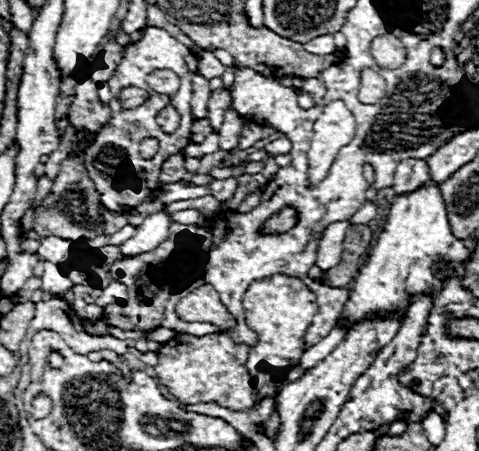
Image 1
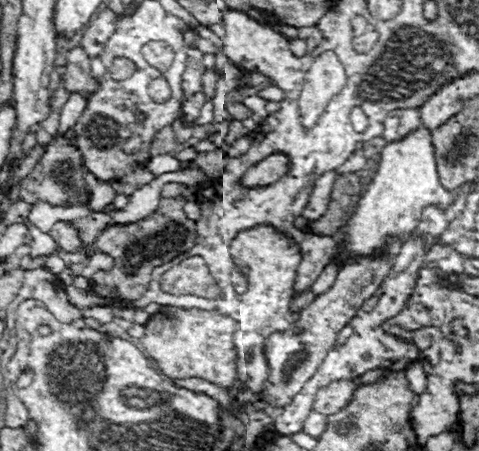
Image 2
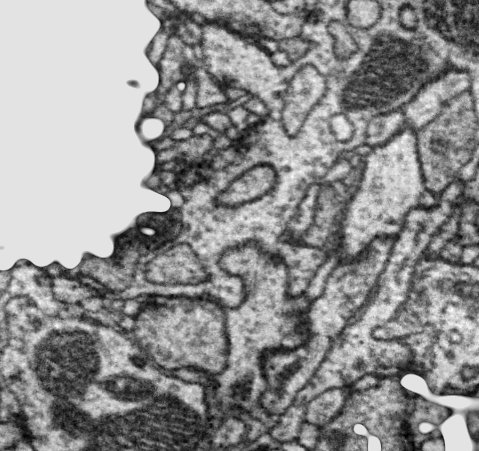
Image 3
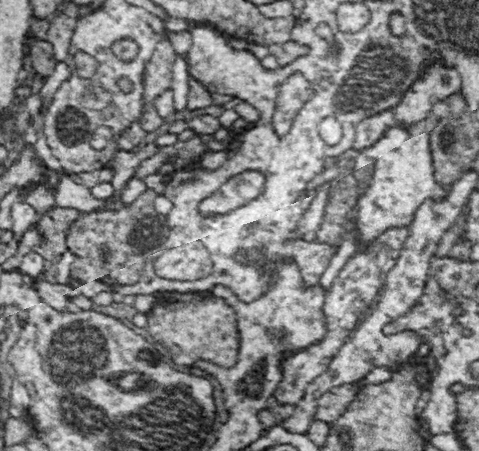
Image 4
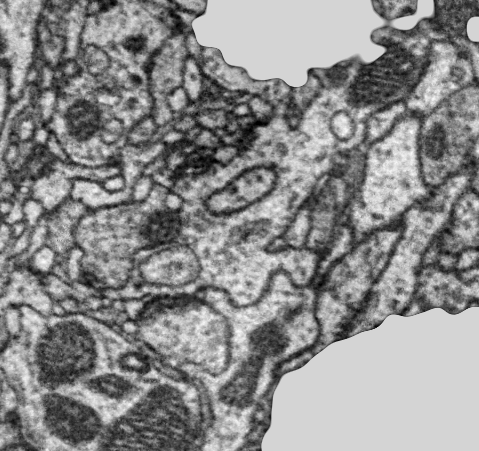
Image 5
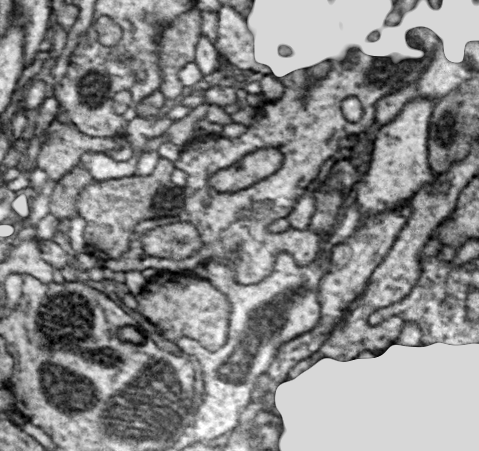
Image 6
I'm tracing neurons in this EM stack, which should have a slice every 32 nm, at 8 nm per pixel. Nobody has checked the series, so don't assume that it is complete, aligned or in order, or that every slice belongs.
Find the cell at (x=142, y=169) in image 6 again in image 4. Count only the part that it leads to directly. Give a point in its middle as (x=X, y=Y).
(x=137, y=187)

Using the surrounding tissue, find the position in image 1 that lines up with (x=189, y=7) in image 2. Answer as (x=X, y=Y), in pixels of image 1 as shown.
(x=193, y=34)

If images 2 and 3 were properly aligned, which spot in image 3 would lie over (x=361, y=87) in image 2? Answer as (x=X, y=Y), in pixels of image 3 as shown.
(x=343, y=96)

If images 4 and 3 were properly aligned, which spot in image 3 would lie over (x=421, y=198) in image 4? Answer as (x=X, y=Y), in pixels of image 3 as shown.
(x=410, y=203)

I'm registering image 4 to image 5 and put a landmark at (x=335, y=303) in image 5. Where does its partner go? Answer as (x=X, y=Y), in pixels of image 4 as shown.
(x=346, y=298)

